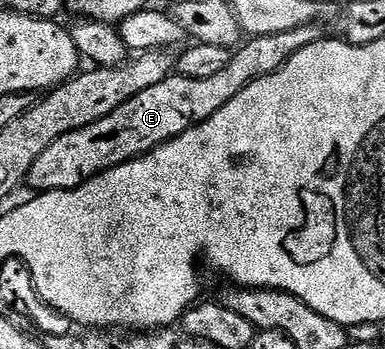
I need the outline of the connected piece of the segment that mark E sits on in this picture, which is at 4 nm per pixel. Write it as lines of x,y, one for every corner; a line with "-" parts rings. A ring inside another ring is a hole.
318,24
305,27
293,27
293,31
281,31
279,35
261,35
244,40
232,52
229,63
225,63
217,75
208,75
206,79
185,79
172,75
161,79
157,87
148,87
141,95
133,95
117,111
105,115
105,119
97,119
97,123
89,123
89,127
81,127
77,131
69,131
69,135
61,135
54,143
49,143
45,151
29,167
26,184
35,188
36,194
53,191
69,191
85,184
98,173
117,167
121,163
131,161
143,153
153,151
164,145
172,137
181,135
217,115
229,99
237,99
249,83
261,79
265,75
273,75
297,51
309,47
314,41
324,40

